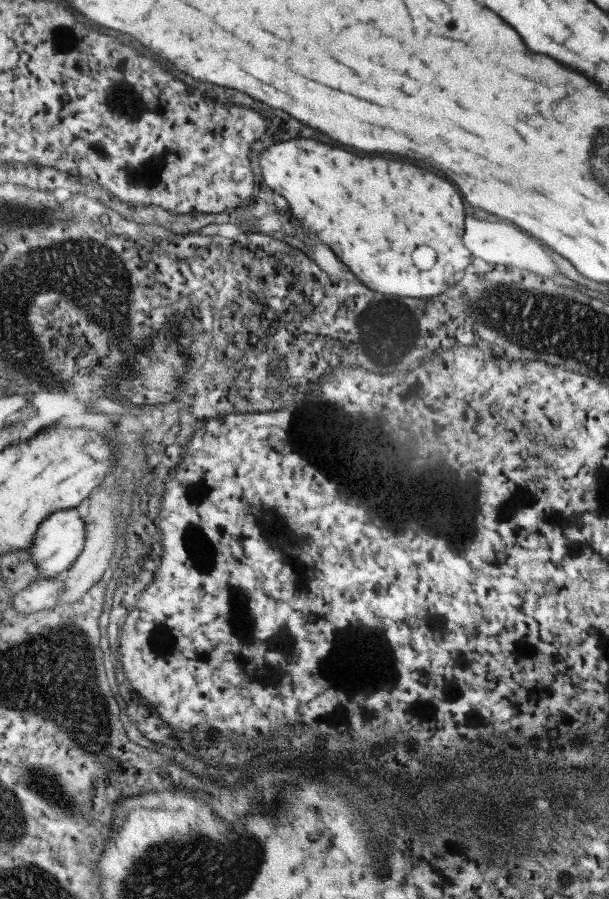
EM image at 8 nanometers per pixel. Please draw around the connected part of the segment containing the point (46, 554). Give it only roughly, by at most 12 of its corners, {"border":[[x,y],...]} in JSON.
{"border":[[66,508],[31,546],[40,576],[68,571],[86,545],[86,518]]}

